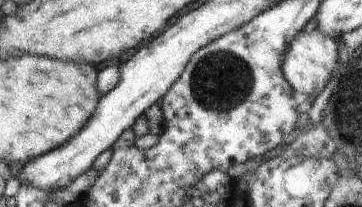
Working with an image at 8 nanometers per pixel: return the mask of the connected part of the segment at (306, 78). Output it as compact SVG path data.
M318 29L313 31L300 31L288 45L284 63L282 63L282 73L291 85L292 92L301 99L311 95L320 95L328 84L328 79L338 65L338 45L332 37L322 35Z

